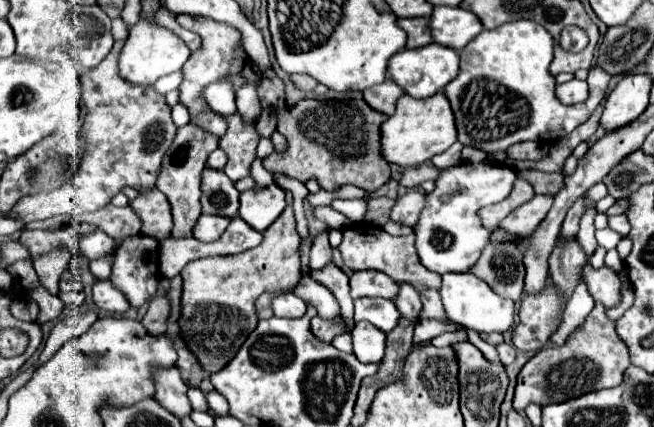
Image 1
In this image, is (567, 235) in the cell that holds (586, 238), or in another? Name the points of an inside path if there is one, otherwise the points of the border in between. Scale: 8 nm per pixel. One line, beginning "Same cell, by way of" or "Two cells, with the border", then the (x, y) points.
Two cells, with the border (576, 239), (579, 231), (580, 217), (583, 215), (583, 210), (585, 210), (585, 199)

